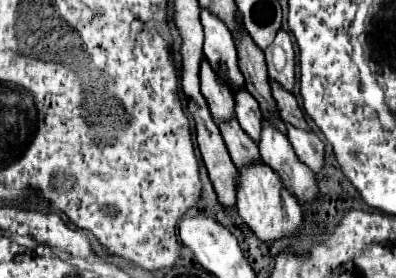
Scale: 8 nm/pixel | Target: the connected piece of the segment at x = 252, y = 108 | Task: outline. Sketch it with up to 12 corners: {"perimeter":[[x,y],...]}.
{"perimeter":[[242,86],[234,92],[236,118],[252,140],[260,136],[262,112]]}

